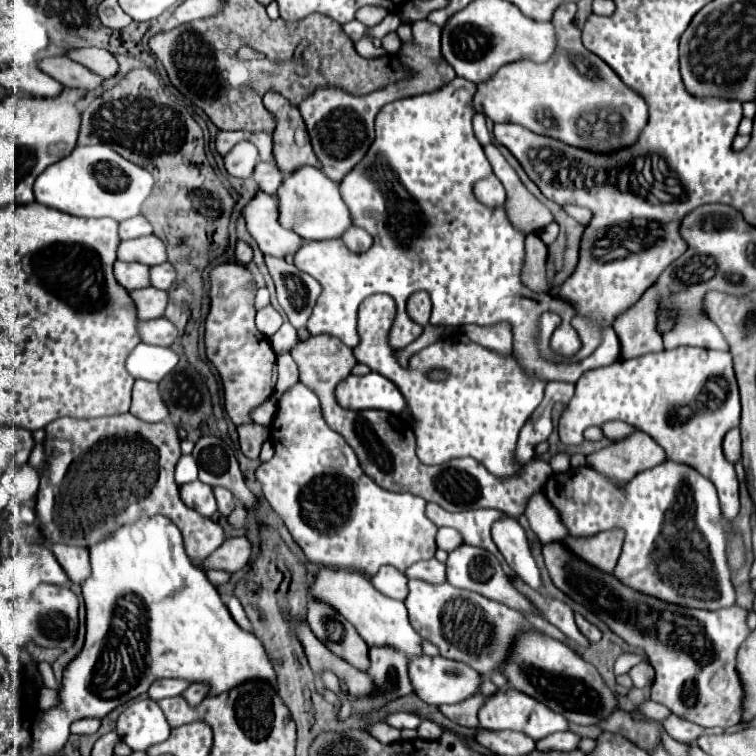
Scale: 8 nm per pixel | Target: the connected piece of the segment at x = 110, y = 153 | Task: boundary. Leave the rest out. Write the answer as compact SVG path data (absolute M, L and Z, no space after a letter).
M99 143L75 147L71 155L45 169L45 173L37 177L33 193L37 203L75 217L111 217L115 221L125 221L139 215L139 209L149 197L153 183L155 181L149 171L123 159L109 145Z

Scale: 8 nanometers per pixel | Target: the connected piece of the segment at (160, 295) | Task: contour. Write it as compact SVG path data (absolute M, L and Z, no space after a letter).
M143 287L143 289L129 291L129 297L133 299L133 303L137 307L137 319L143 319L143 321L163 317L165 305L169 301L167 293L155 289L155 287Z

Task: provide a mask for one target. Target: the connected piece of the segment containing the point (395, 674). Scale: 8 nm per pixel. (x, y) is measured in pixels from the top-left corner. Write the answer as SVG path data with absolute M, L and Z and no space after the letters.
M369 647L369 675L373 677L379 695L373 699L355 699L353 711L369 711L379 707L395 697L405 697L413 693L409 675L407 675L407 657L393 647Z

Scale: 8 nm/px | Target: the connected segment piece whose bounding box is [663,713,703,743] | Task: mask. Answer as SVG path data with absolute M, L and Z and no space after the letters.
M673 713L663 721L663 727L665 727L665 731L667 731L673 739L685 741L685 743L695 741L695 739L703 733L703 727L699 727L699 725L695 725L695 723L689 723L689 721L673 715Z

